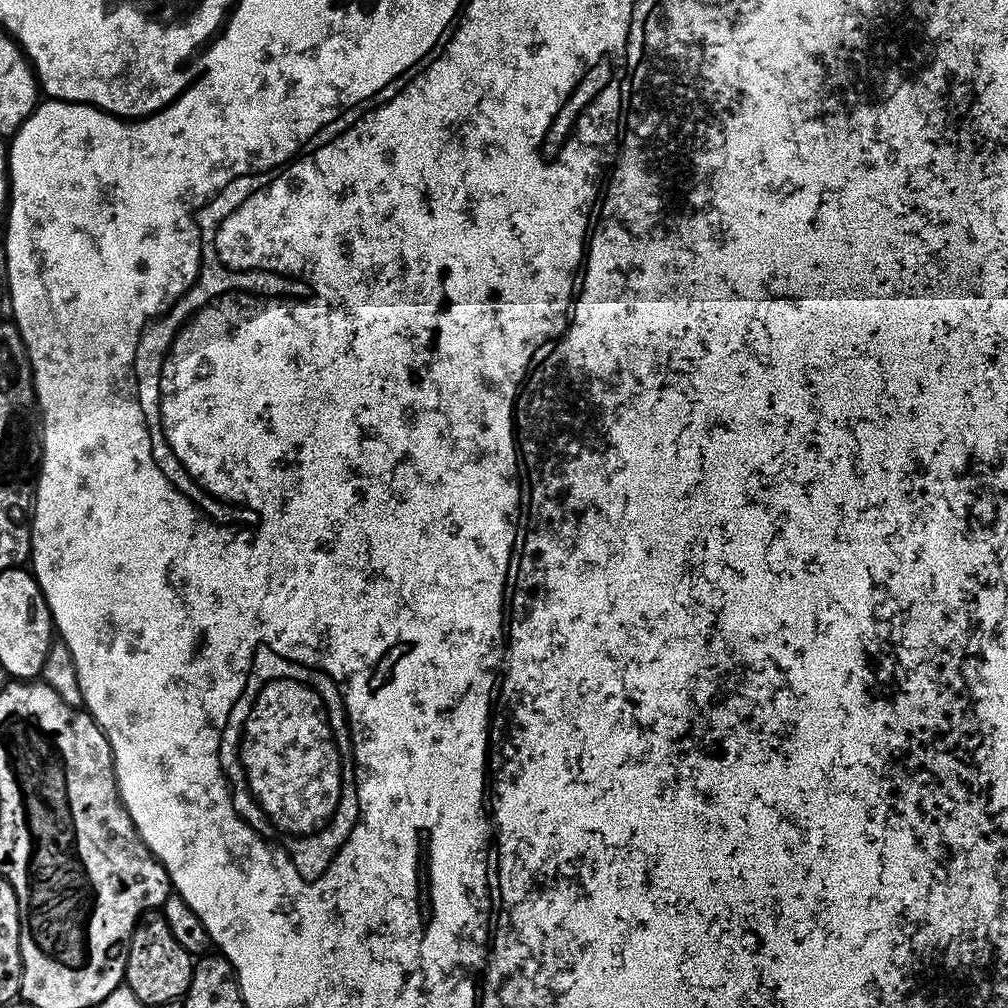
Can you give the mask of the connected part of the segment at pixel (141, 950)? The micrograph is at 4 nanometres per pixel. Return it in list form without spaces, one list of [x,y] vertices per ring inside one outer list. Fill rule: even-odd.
[[[149,910],[140,917],[132,937],[128,943],[128,957],[124,971],[124,983],[138,994],[145,1006],[155,1006],[158,1002],[179,1000],[188,991],[192,981],[194,958],[182,946],[178,946],[178,938],[170,934],[170,926],[166,926],[163,911]]]

